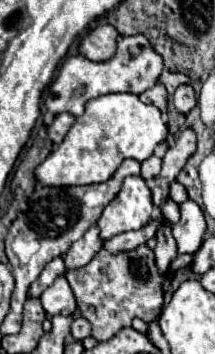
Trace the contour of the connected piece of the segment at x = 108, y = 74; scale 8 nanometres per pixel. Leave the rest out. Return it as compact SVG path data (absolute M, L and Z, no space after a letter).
M134 35L134 37L120 37L116 55L108 61L90 61L84 55L74 55L68 57L54 83L48 89L48 97L44 101L46 109L52 115L58 113L72 113L74 117L84 113L86 101L94 97L102 97L108 93L118 93L118 91L128 91L128 93L144 93L146 89L154 87L158 81L158 75L162 73L162 57L152 49L148 39L144 35Z

